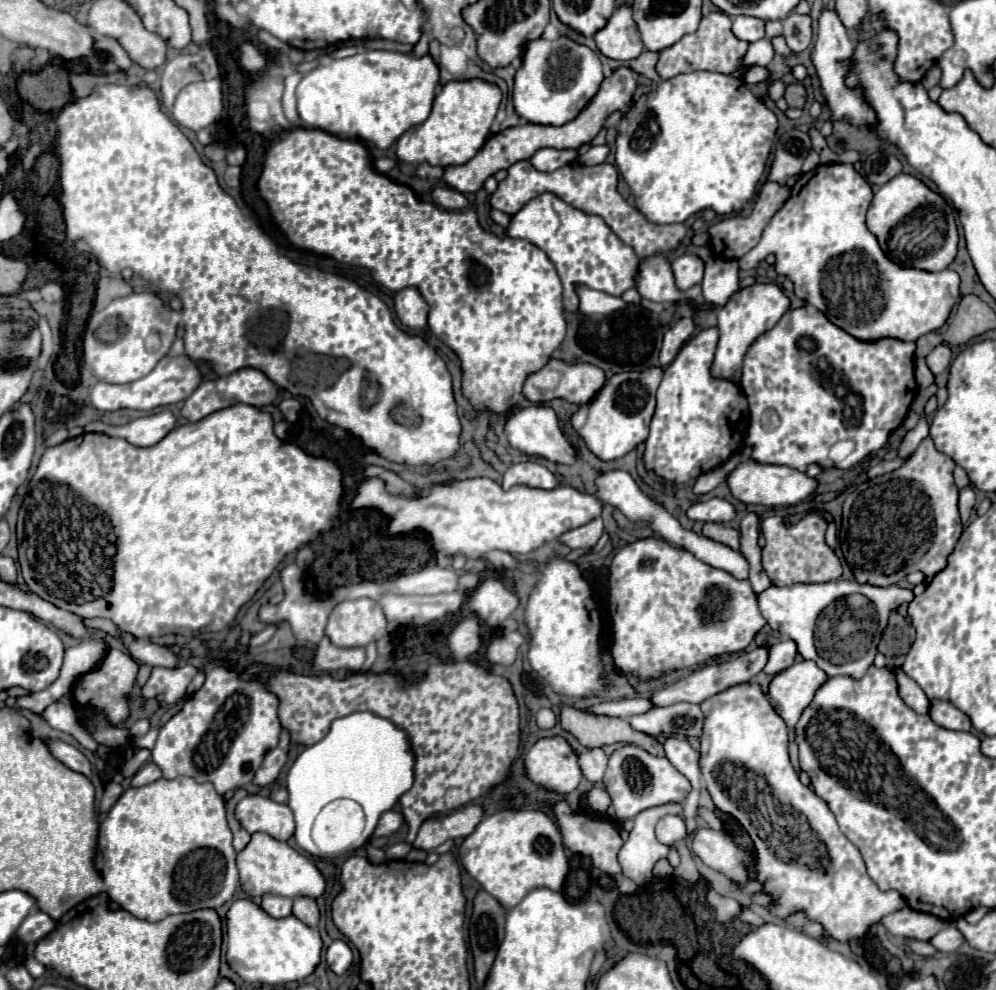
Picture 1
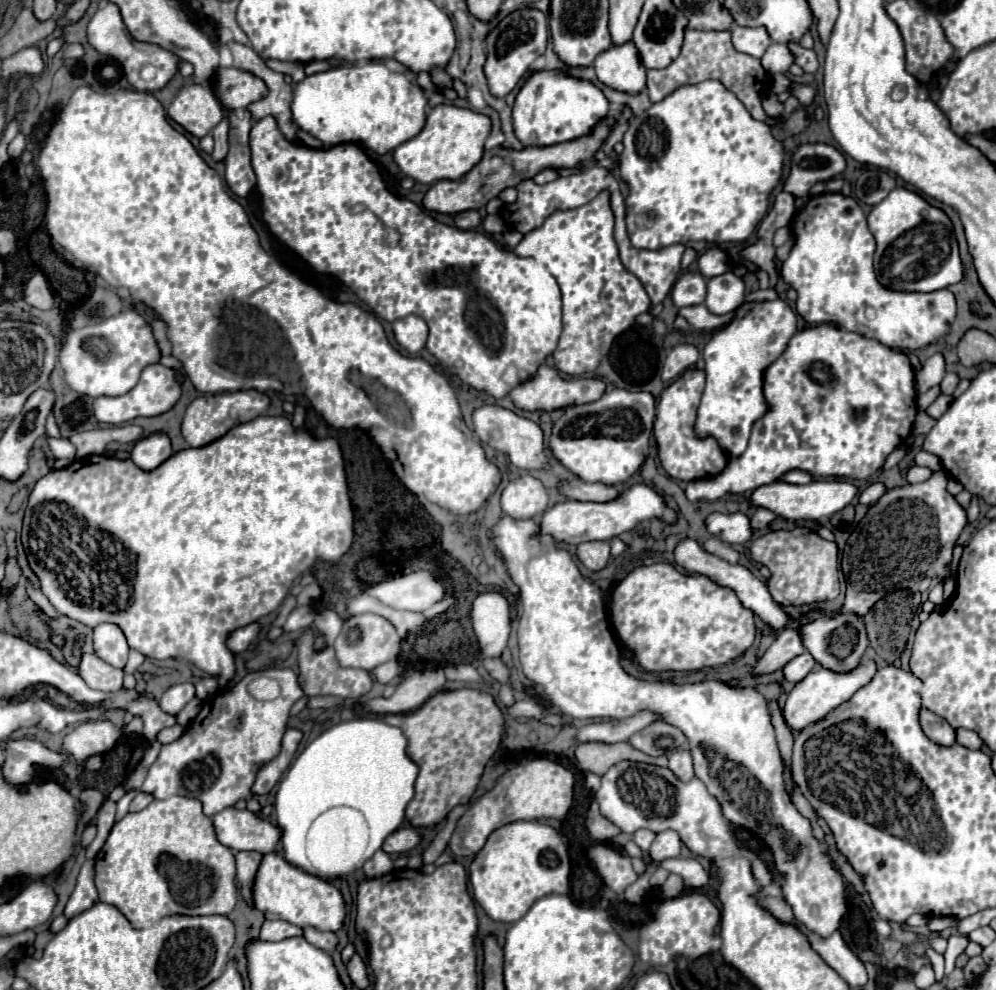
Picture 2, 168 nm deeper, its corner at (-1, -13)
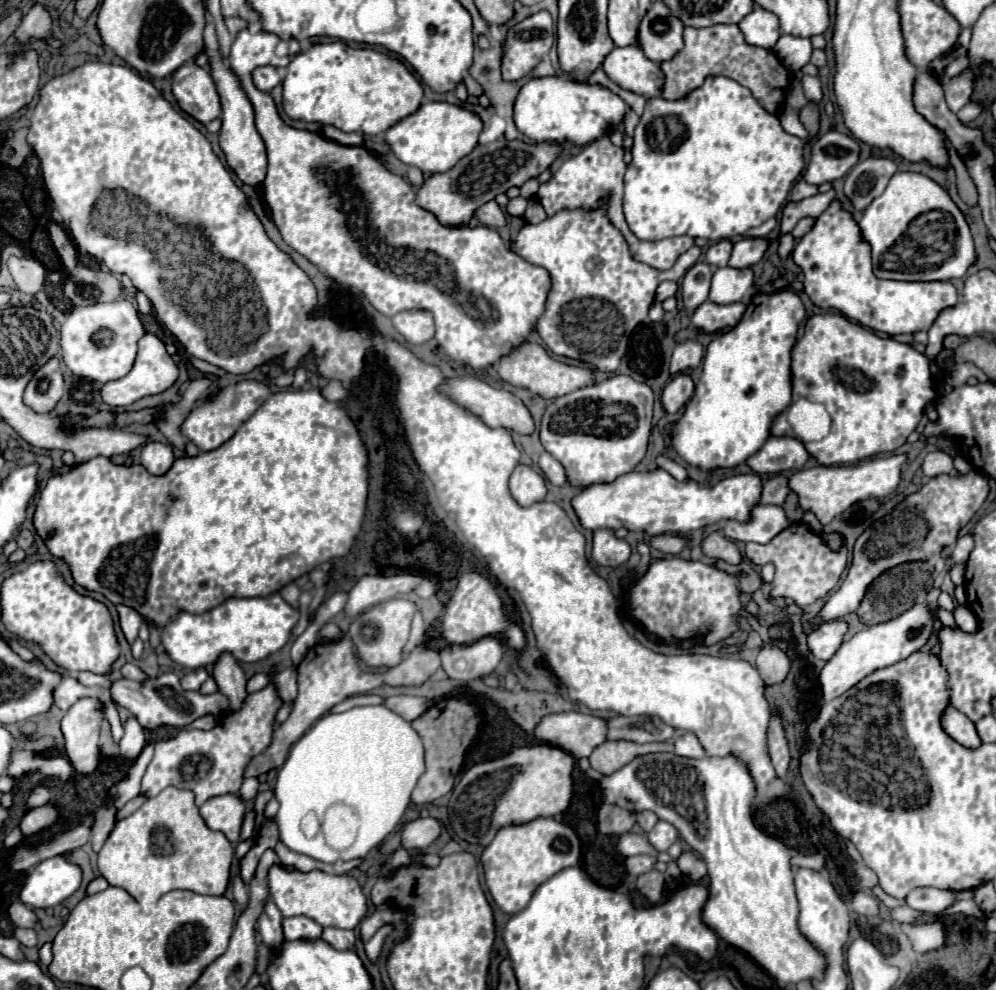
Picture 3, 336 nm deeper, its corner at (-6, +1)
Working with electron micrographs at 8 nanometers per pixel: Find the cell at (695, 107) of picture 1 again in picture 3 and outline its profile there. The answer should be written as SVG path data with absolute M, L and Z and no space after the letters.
M707 76L703 86L687 92L683 98L677 98L677 100L665 100L661 96L647 98L645 112L641 114L641 120L635 126L635 132L633 132L631 154L633 154L633 160L627 164L627 172L625 172L623 210L625 210L625 218L627 218L631 232L641 240L663 240L663 238L685 234L685 236L693 236L693 238L701 236L701 238L715 242L715 240L731 238L731 236L737 236L737 234L745 234L749 228L761 226L765 220L773 218L783 208L793 182L801 176L801 170L803 170L803 142L797 136L787 134L783 130L783 126L779 124L779 118L775 114L769 114L751 96L751 92L747 88L743 88L741 84L737 84L735 80L725 78L725 76Z

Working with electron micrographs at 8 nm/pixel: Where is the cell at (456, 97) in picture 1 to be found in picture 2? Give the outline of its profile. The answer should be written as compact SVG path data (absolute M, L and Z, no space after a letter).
M436 106L428 112L422 132L394 150L394 162L406 176L414 178L420 184L456 180L480 162L484 152L484 140L488 138L490 128L492 122L484 114L458 106Z

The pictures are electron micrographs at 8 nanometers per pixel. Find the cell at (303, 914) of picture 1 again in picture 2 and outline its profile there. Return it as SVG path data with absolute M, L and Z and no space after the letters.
M310 926L304 928L304 938L312 946L316 946L316 948L328 952L328 954L332 954L336 950L336 946L338 946L338 936L336 934L332 934L332 932L320 932L320 930L314 930Z

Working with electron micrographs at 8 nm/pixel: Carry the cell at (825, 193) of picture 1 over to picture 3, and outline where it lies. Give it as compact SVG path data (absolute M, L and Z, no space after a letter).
M835 198L829 208L815 220L813 228L797 242L793 250L793 262L803 270L803 286L805 294L817 308L835 308L849 320L859 322L875 332L883 334L915 334L919 330L929 330L941 310L951 308L957 304L957 290L947 282L895 282L895 280L881 280L873 274L871 266L871 244L861 236L861 226L853 218L851 212L843 208L843 204Z

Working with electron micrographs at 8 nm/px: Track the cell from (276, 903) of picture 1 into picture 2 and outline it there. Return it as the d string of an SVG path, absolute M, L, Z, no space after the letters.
M266 920L260 930L260 940L270 940L270 942L278 942L294 936L302 936L302 928L282 920Z

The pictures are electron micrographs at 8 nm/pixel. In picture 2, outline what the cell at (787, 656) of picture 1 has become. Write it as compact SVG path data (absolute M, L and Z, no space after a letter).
M804 652L804 654L800 654L800 656L794 658L794 660L790 660L790 662L784 666L784 676L786 676L786 680L790 680L790 682L800 682L802 678L806 678L806 674L812 672L814 666L816 666L816 662L814 662L812 654L810 654L810 652Z

